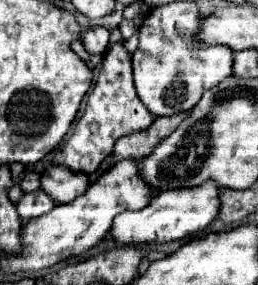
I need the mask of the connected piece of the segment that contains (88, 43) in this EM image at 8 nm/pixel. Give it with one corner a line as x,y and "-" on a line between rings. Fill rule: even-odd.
93,26
83,36
83,46
89,54
105,52
107,44
109,44
109,30
103,28
103,26

